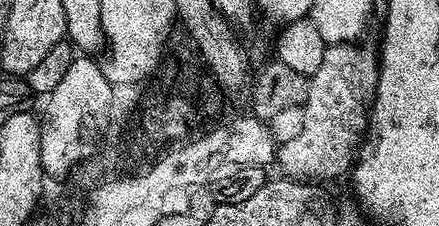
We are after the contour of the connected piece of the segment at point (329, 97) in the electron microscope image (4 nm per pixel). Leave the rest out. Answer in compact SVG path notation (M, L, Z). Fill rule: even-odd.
M344 43L342 45L327 45L323 50L323 58L321 65L317 67L315 73L310 74L307 82L307 98L303 107L303 118L301 119L301 131L298 132L295 138L289 139L289 143L279 145L277 149L277 165L284 169L286 176L291 179L314 179L316 182L325 181L329 177L339 177L348 172L352 168L353 162L357 157L357 150L365 136L367 128L367 118L371 112L371 103L375 100L375 88L379 82L379 59L376 50L371 49L358 49L360 46L355 43Z

